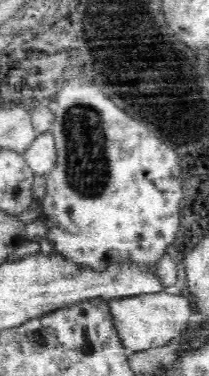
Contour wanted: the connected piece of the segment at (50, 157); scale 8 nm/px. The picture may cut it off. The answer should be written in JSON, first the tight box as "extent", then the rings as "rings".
{"extent":[22,131,58,176],"rings":[[[51,131],[39,135],[22,156],[35,174],[45,176],[51,172],[58,158],[57,144]]]}

